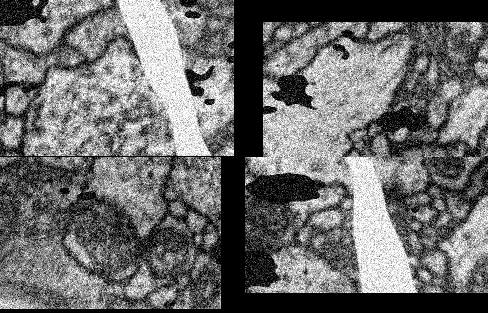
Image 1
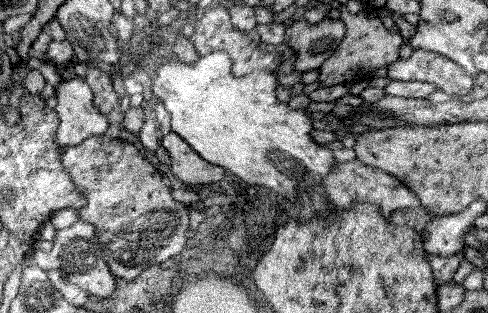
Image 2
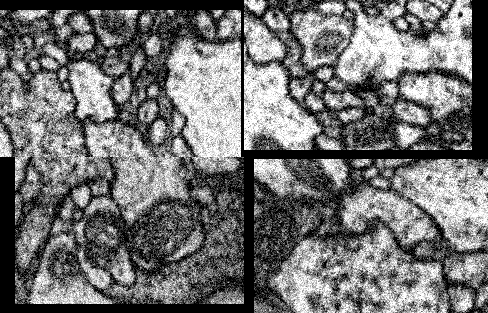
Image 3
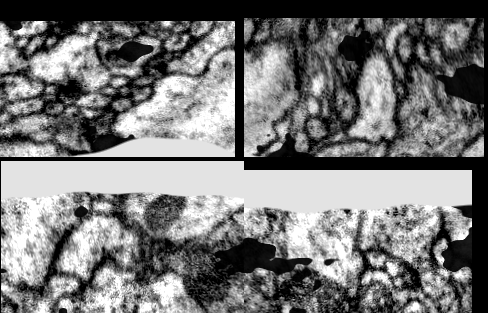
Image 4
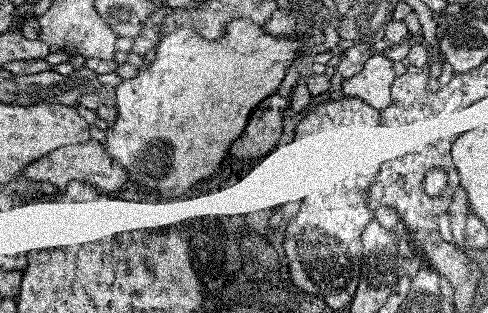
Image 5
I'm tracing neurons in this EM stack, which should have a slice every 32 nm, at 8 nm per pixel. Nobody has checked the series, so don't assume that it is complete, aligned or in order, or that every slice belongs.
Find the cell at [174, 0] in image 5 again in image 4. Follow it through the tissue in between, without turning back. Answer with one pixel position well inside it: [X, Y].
[177, 43]

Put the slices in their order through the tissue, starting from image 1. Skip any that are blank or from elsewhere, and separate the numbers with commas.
1, 3, 4, 2, 5

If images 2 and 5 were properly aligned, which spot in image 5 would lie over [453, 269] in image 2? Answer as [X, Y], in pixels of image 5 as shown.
[0, 283]

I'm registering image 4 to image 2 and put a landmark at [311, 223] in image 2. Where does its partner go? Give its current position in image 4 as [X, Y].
[150, 275]

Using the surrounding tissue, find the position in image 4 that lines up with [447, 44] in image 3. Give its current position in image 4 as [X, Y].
[5, 55]

